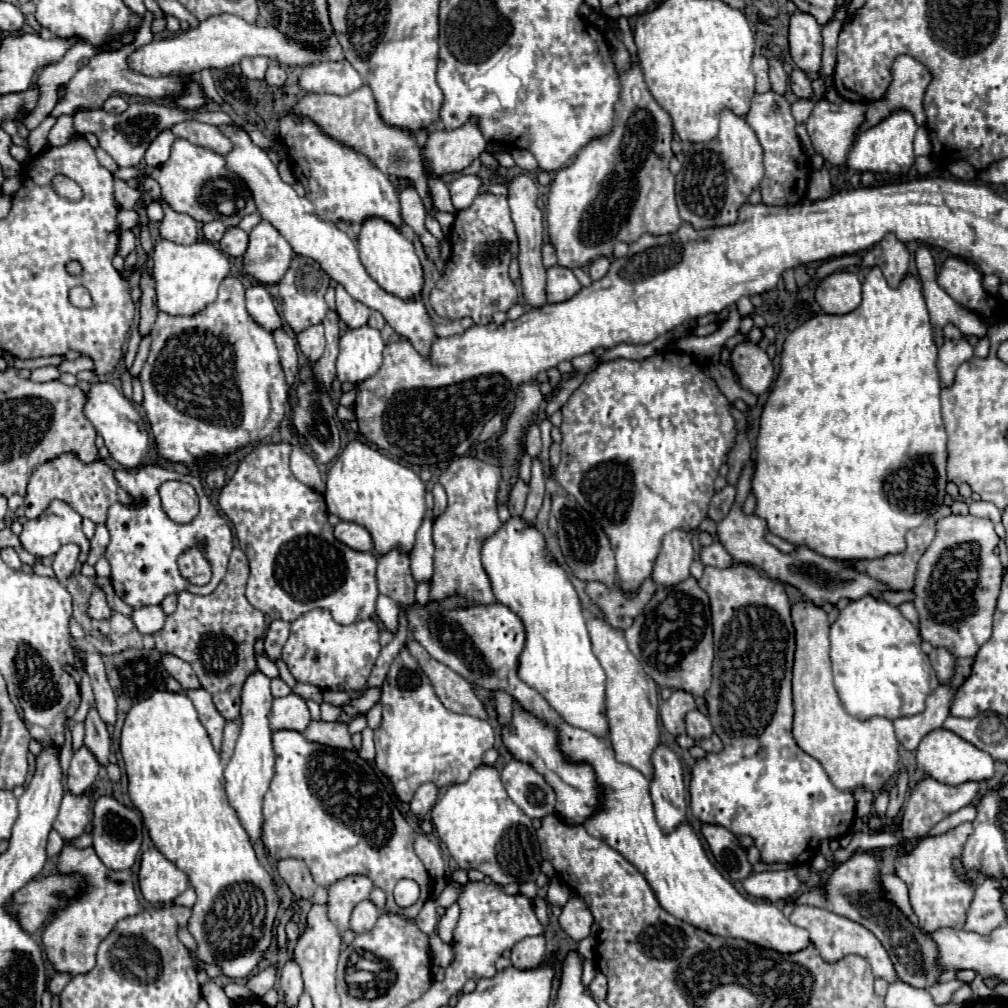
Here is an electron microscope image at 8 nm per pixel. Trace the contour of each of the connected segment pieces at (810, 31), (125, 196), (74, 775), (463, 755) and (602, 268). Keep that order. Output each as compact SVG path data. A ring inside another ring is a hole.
M796 10L790 16L790 54L800 70L810 78L818 76L822 60L822 26L808 12Z
M114 180L114 190L116 190L116 202L120 208L136 208L142 202L142 192L138 188L130 188L122 180Z
M86 746L78 748L74 752L74 758L72 758L72 764L68 770L68 778L66 778L68 790L76 792L76 794L88 790L94 784L98 770L100 770L100 764L98 764L96 756Z
M406 648L392 662L388 680L382 686L380 704L382 704L382 726L374 732L376 766L390 778L390 782L402 802L410 802L414 792L418 790L418 786L426 784L426 782L436 784L436 788L446 788L452 784L466 782L470 772L474 768L478 768L482 754L494 746L494 730L486 720L462 718L460 714L442 706L442 702L434 694L430 680L424 676L422 668L416 664L416 660L408 654Z
M596 258L592 264L590 264L590 278L592 280L600 280L600 278L604 278L606 276L606 272L608 272L608 268L610 268L610 260L608 258Z

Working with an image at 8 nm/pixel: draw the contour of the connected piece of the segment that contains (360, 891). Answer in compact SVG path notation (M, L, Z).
M346 876L328 888L328 918L336 924L340 934L348 930L348 920L354 906L366 900L372 888L374 884L366 876Z

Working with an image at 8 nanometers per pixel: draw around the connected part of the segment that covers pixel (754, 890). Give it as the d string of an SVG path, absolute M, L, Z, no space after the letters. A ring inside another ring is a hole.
M788 868L788 870L770 870L752 874L742 882L742 886L754 898L776 902L794 898L800 892L802 884L796 876L796 870Z

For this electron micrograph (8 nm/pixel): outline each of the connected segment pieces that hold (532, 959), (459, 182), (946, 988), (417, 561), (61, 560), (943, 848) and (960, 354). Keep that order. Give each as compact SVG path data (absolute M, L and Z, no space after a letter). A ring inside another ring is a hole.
M532 936L524 938L520 944L512 948L512 966L518 970L532 970L542 964L546 952L544 936Z
M458 176L450 186L450 196L452 196L452 204L456 210L464 210L468 208L474 198L478 196L478 190L482 186L482 180L478 176Z
M950 980L946 984L932 984L928 986L928 992L934 996L936 1004L944 1004L944 1002L950 1002L950 996L954 990L958 990L962 986L960 980Z
M424 520L416 534L416 544L410 554L410 570L416 584L430 582L434 576L434 542L432 542L432 520Z
M66 544L64 548L60 548L60 552L56 552L52 568L54 568L56 578L60 582L64 582L72 576L74 568L76 568L76 562L78 562L78 554L80 554L80 548L76 544Z
M968 822L960 824L942 836L932 836L932 838L922 840L918 844L918 848L902 854L894 862L896 876L900 876L908 884L912 908L920 920L920 926L926 932L934 932L936 928L946 928L946 926L948 928L964 926L966 912L968 912L968 906L974 896L974 882L978 882L980 874L966 872L966 878L970 880L970 882L966 882L964 878L954 874L952 860L960 856L960 848L970 834L972 834L972 824L968 824Z
M948 324L946 326L946 342L942 348L938 348L938 360L936 360L942 388L952 386L956 368L962 362L970 360L972 356L974 356L974 348L966 340L962 340L962 334L954 324Z

